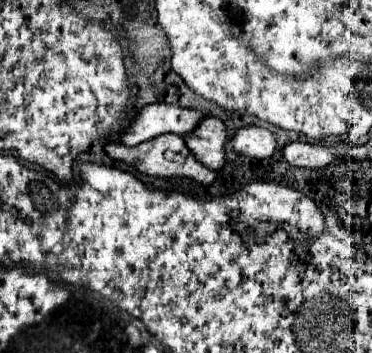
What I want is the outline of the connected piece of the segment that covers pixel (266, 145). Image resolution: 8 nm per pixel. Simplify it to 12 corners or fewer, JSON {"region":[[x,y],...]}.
{"region":[[243,126],[231,138],[233,150],[271,158],[277,150],[267,128]]}

